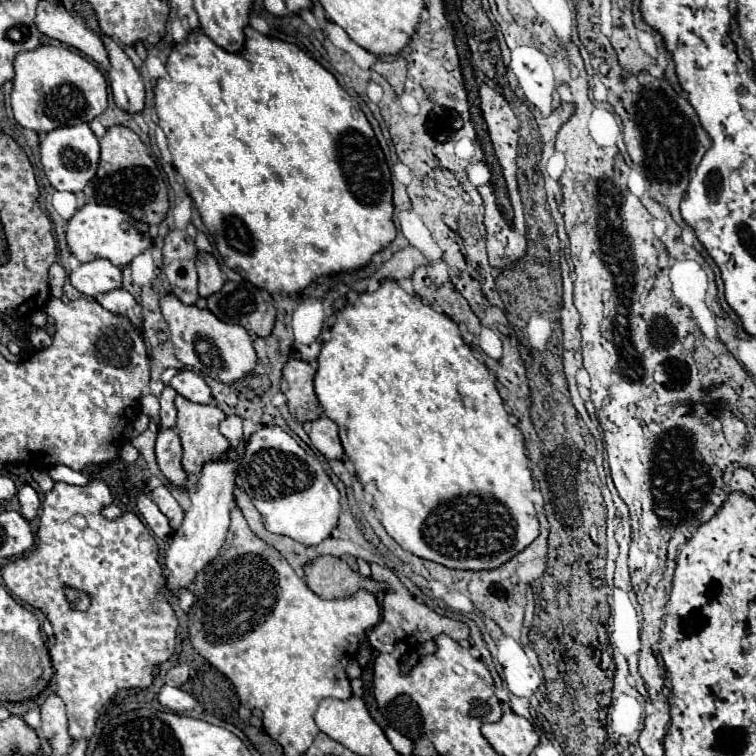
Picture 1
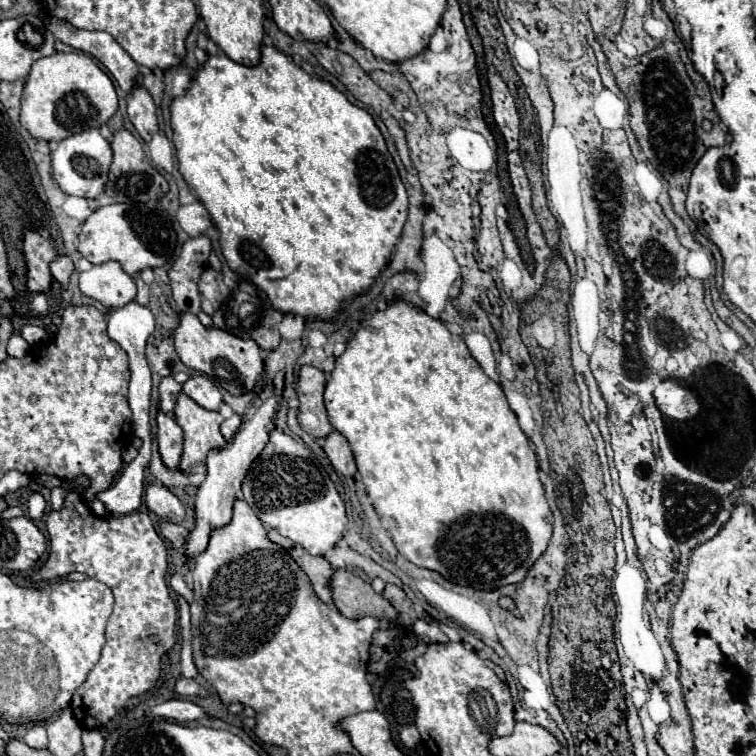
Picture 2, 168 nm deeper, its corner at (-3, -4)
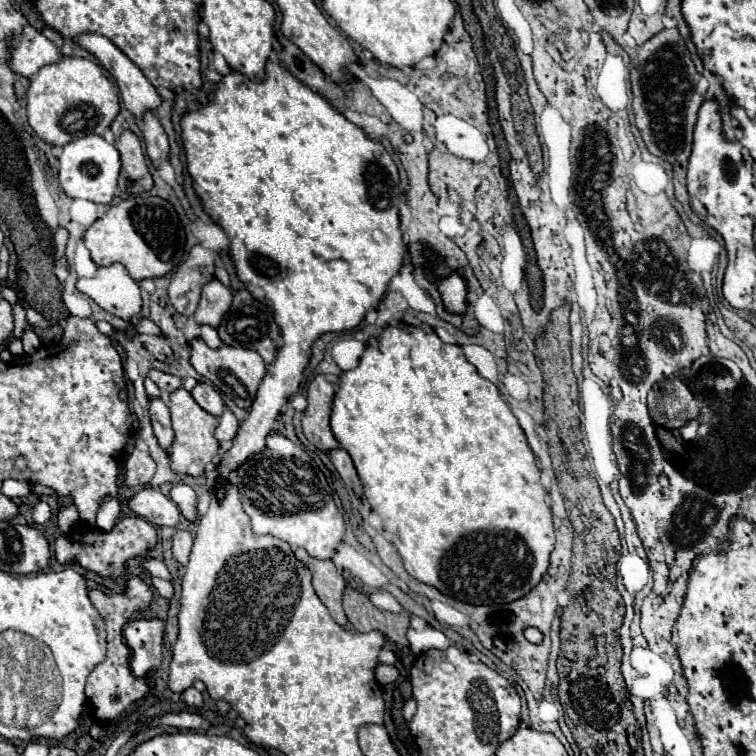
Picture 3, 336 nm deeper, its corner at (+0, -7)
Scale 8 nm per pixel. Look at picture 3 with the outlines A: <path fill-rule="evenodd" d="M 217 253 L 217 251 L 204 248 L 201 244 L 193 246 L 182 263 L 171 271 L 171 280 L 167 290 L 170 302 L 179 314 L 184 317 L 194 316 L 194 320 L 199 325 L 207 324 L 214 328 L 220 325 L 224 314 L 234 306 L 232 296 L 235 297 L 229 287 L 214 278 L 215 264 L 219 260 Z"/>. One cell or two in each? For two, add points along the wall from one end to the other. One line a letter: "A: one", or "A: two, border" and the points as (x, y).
A: two, border (213, 278), (201, 286), (200, 297), (193, 315)

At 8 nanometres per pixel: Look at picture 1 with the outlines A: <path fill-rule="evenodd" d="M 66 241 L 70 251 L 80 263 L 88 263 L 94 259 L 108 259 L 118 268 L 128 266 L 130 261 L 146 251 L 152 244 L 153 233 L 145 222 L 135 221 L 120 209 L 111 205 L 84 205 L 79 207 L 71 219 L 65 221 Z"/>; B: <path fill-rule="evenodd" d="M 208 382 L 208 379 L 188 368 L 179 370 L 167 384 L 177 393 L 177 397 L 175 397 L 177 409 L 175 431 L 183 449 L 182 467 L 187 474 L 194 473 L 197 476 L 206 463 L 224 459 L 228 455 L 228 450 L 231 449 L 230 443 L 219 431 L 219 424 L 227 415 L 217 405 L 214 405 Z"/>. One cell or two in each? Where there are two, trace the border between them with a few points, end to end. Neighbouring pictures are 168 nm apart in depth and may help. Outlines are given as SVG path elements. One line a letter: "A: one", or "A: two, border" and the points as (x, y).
A: one
B: two, border (177, 395), (181, 394), (194, 402), (212, 403)

